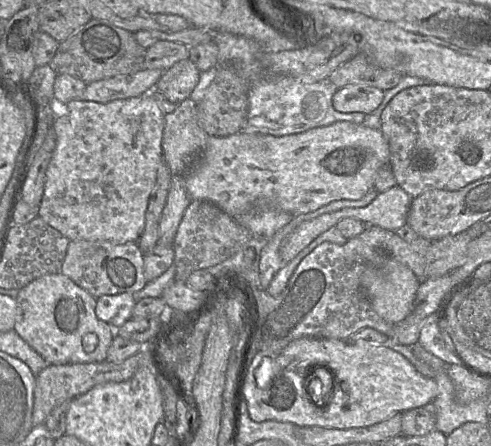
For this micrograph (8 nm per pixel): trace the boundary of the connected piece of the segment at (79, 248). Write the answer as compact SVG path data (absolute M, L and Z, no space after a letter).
M69 241L60 273L70 278L95 299L103 295L134 294L147 283L143 255L137 242L115 244L109 241Z

